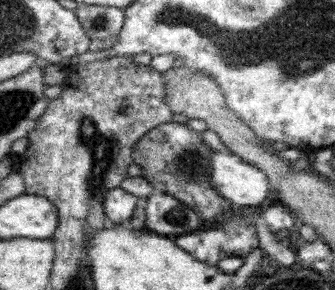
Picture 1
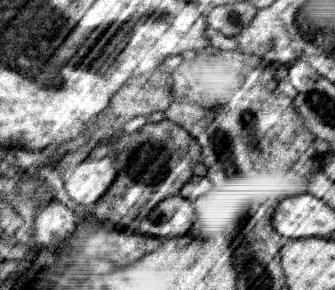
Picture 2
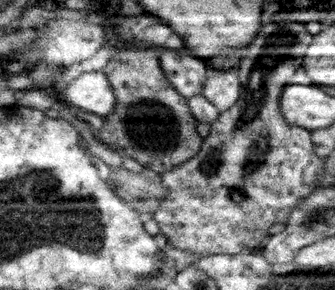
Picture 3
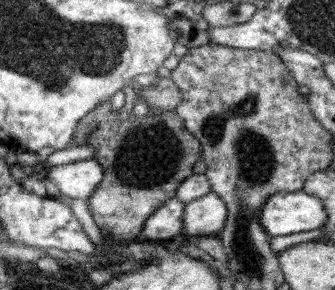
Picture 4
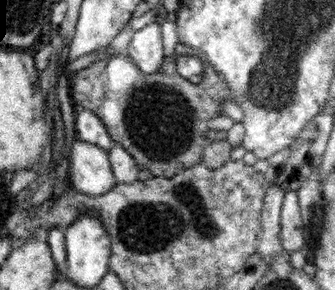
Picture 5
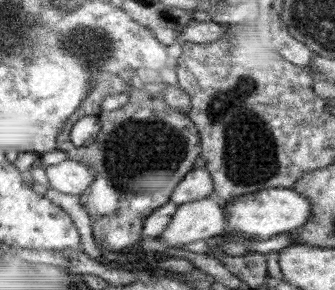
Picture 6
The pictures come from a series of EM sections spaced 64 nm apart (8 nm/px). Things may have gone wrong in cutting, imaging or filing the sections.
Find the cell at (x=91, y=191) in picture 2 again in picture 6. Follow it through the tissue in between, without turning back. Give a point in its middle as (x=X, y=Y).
(x=73, y=177)

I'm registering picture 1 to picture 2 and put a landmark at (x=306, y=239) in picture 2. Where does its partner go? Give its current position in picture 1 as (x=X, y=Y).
(x=28, y=239)

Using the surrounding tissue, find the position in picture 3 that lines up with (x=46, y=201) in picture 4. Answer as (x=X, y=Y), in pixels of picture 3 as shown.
(x=61, y=63)

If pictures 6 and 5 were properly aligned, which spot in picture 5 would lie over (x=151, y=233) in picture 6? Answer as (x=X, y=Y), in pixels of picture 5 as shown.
(x=82, y=118)

